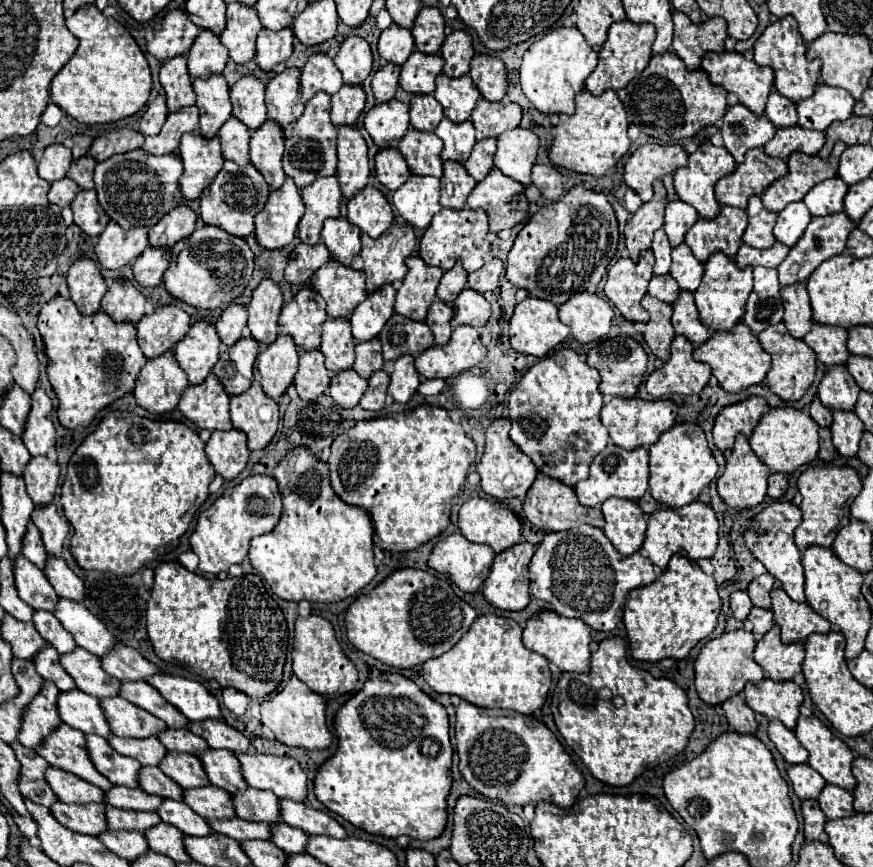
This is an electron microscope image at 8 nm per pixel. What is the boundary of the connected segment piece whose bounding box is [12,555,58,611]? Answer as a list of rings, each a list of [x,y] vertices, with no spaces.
[[[18,555],[14,561],[14,577],[16,577],[16,589],[18,595],[32,607],[32,609],[44,609],[52,611],[58,595],[52,589],[50,581],[44,577],[42,569],[38,569],[34,563],[30,563],[24,555]]]

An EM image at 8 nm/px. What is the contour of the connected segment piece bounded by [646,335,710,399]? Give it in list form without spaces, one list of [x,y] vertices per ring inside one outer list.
[[[676,337],[672,341],[672,357],[668,363],[664,363],[662,369],[654,371],[646,379],[646,391],[654,397],[660,399],[668,393],[678,393],[678,395],[698,395],[708,379],[710,379],[710,369],[708,365],[700,365],[692,357],[692,343],[684,341],[684,337]]]

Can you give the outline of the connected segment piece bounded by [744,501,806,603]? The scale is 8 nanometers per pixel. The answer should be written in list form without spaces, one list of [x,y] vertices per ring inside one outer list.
[[[776,501],[770,507],[766,507],[746,529],[744,541],[754,553],[754,557],[764,563],[768,573],[782,583],[782,589],[798,603],[804,603],[804,569],[802,569],[802,559],[800,551],[796,549],[794,543],[794,529],[800,525],[802,513],[794,503],[788,501]]]

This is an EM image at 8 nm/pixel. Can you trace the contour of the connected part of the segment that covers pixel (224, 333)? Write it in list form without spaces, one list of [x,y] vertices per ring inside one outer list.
[[[230,305],[226,311],[222,311],[216,323],[216,331],[226,347],[232,347],[246,335],[246,319],[248,319],[246,309],[240,305]]]

